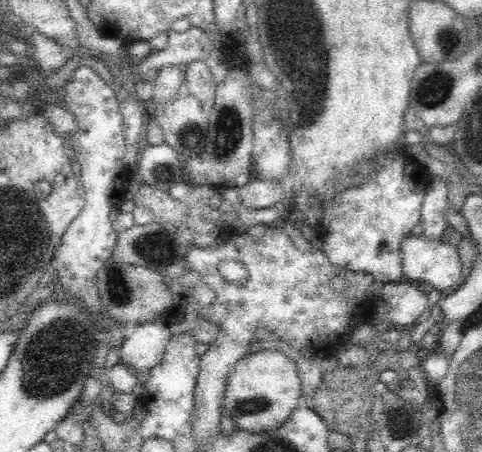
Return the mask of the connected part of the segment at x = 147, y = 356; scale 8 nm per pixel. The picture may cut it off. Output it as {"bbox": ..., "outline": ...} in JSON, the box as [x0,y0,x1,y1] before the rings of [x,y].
{"bbox":[119,318,171,374],"outline":[[[164,318],[137,325],[135,332],[123,341],[119,362],[135,374],[145,374],[164,358],[171,338],[171,330]]]}

